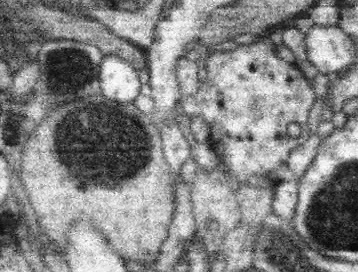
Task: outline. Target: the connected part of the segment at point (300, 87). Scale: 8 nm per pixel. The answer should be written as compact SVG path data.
M260 41L239 43L232 50L203 50L198 62L201 71L198 90L180 97L180 101L189 120L200 118L210 130L206 143L219 159L215 171L228 176L229 182L236 180L238 186L246 185L250 176L258 176L266 183L266 174L287 162L290 151L310 136L308 112L315 102L314 88L295 63L278 57L268 44Z

